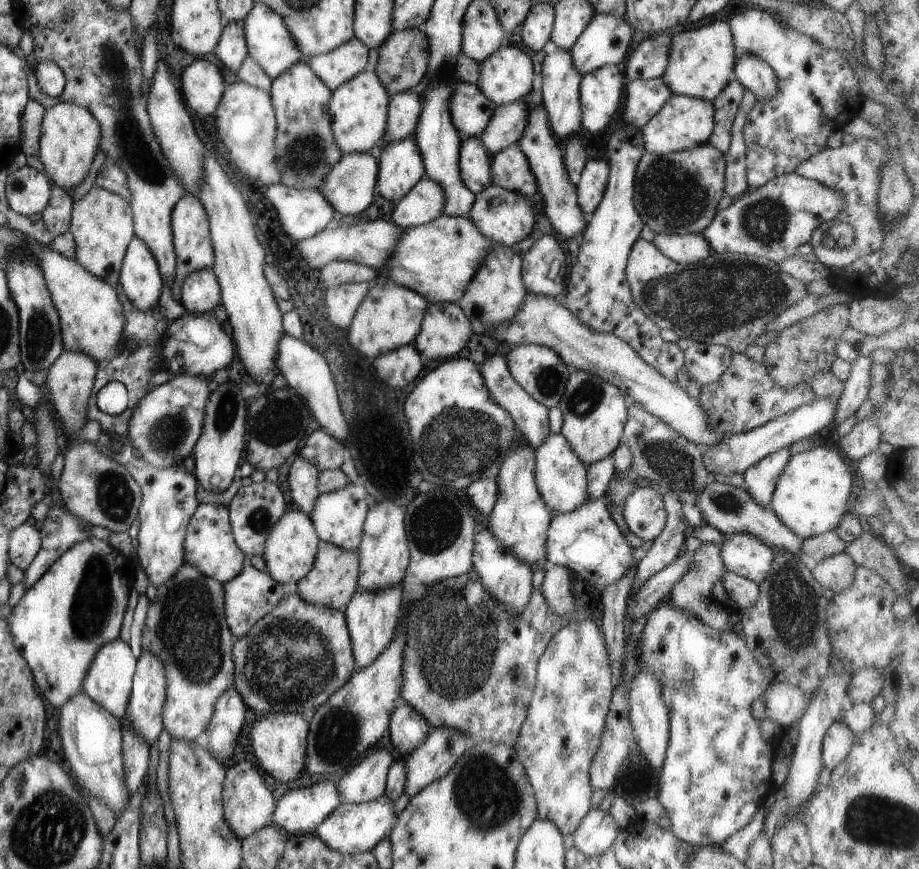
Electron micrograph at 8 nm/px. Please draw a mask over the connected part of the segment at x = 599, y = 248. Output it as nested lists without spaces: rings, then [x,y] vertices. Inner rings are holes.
[[[624,125],[609,136],[605,156],[609,169],[608,181],[591,220],[578,238],[579,252],[569,264],[566,292],[561,301],[581,324],[595,332],[624,340],[645,364],[652,366],[669,382],[676,382],[677,372],[684,366],[683,352],[675,343],[660,337],[660,328],[633,302],[625,278],[628,252],[643,226],[632,199],[636,166],[645,152],[644,146],[635,142],[638,130]]]

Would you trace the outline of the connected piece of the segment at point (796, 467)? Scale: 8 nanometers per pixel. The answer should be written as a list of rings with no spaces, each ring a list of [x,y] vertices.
[[[816,447],[805,450],[805,452],[799,452],[799,454],[793,454],[783,466],[777,478],[769,508],[773,515],[779,521],[782,521],[797,537],[805,540],[808,537],[833,531],[839,526],[842,514],[849,509],[848,498],[851,495],[853,476],[856,474],[841,457],[835,450]]]

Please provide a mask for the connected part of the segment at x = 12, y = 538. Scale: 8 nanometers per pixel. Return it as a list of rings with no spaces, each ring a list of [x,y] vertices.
[[[25,522],[9,536],[8,554],[10,562],[21,571],[32,564],[40,548],[40,530]]]

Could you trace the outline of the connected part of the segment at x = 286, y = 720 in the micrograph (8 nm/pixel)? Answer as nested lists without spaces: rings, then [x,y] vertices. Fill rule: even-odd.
[[[265,712],[251,726],[251,748],[261,768],[279,782],[291,782],[303,774],[307,722],[299,713]]]

